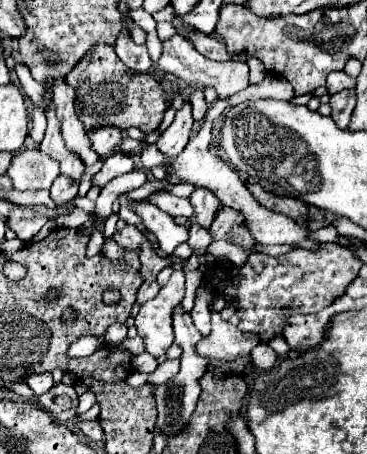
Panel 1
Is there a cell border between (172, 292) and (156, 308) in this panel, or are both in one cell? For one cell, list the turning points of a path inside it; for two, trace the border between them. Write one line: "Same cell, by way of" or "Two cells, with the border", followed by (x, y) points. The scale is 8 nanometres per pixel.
Same cell, by way of (159, 311)

